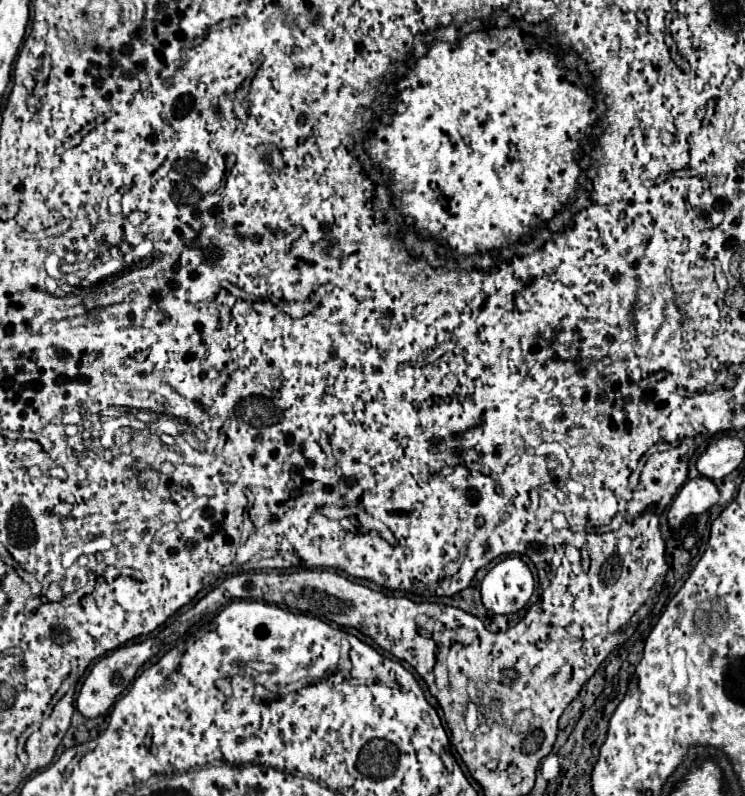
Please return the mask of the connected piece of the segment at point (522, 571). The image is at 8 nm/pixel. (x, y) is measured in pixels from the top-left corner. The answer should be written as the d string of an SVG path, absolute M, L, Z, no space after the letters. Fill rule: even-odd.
M508 557L494 565L480 587L484 607L500 615L520 611L532 597L532 591L532 573L520 557Z

